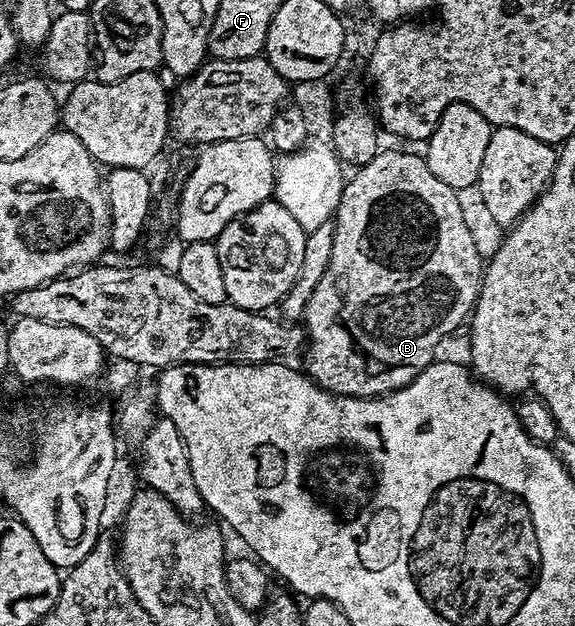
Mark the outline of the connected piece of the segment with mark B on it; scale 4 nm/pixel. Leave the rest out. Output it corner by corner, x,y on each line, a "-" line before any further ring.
379,151
367,164
361,165
354,177
347,179
342,186
340,206
334,211
334,237
332,238
332,259
328,262
328,270
324,270
324,278
312,290
312,298
306,300
304,317
304,371
310,379
315,380
321,388
335,392
341,396
382,396
386,392
394,392
397,388
408,386
416,374
420,374
434,363
438,343
445,336
450,336
458,327
467,323
473,313
474,304
478,301
478,290
482,283
484,256
478,253
478,244
474,241
474,232
462,213
462,204
458,201
459,193
448,182
440,182
432,170
428,170
428,162
414,152

